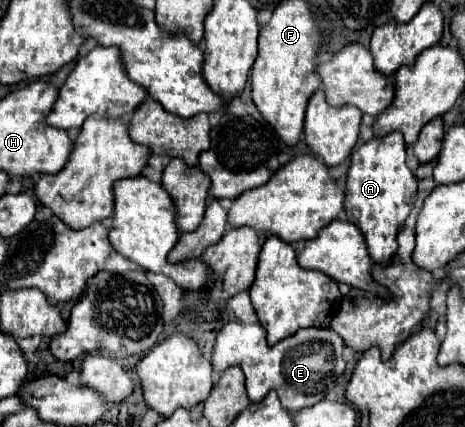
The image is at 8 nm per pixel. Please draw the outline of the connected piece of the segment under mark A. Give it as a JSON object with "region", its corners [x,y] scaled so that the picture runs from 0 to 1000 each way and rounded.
{"region":[[[841,309],[828,323],[802,323],[755,365],[746,403],[742,478],[746,515],[763,525],[794,581],[806,618],[828,618],[854,590],[854,543],[867,534],[880,496],[892,482],[897,417],[871,384],[871,328],[862,309]]]}

